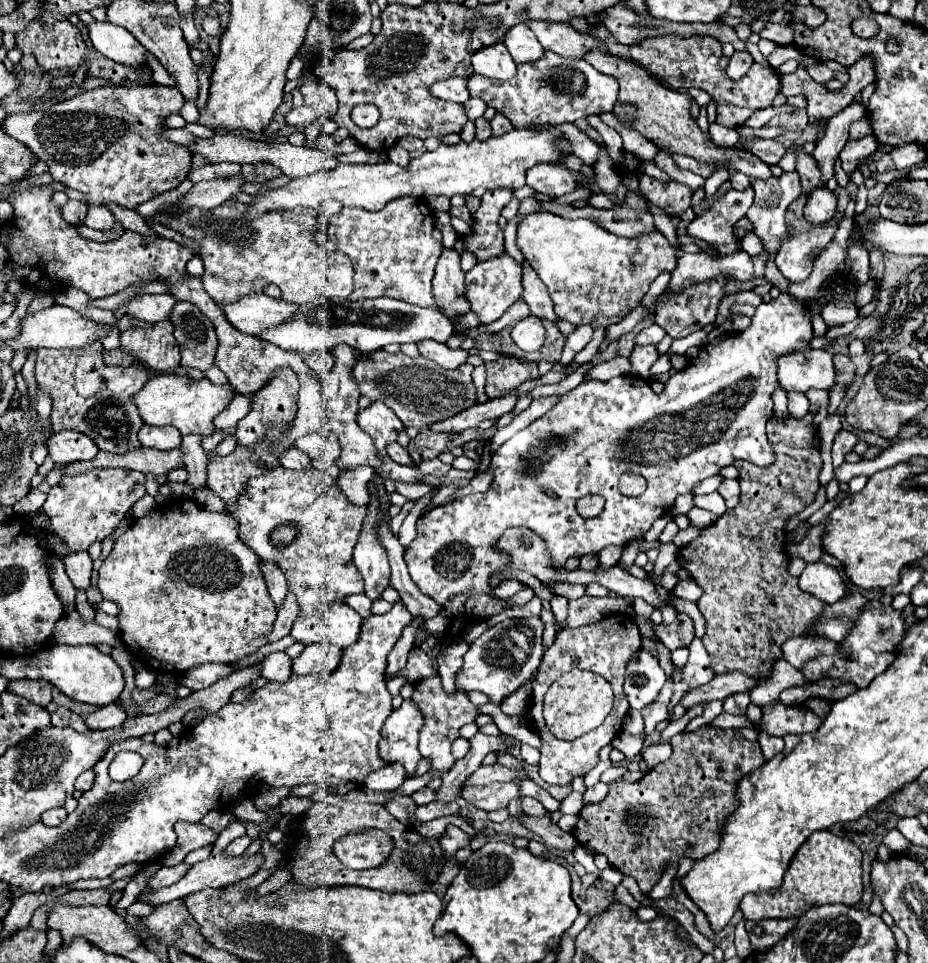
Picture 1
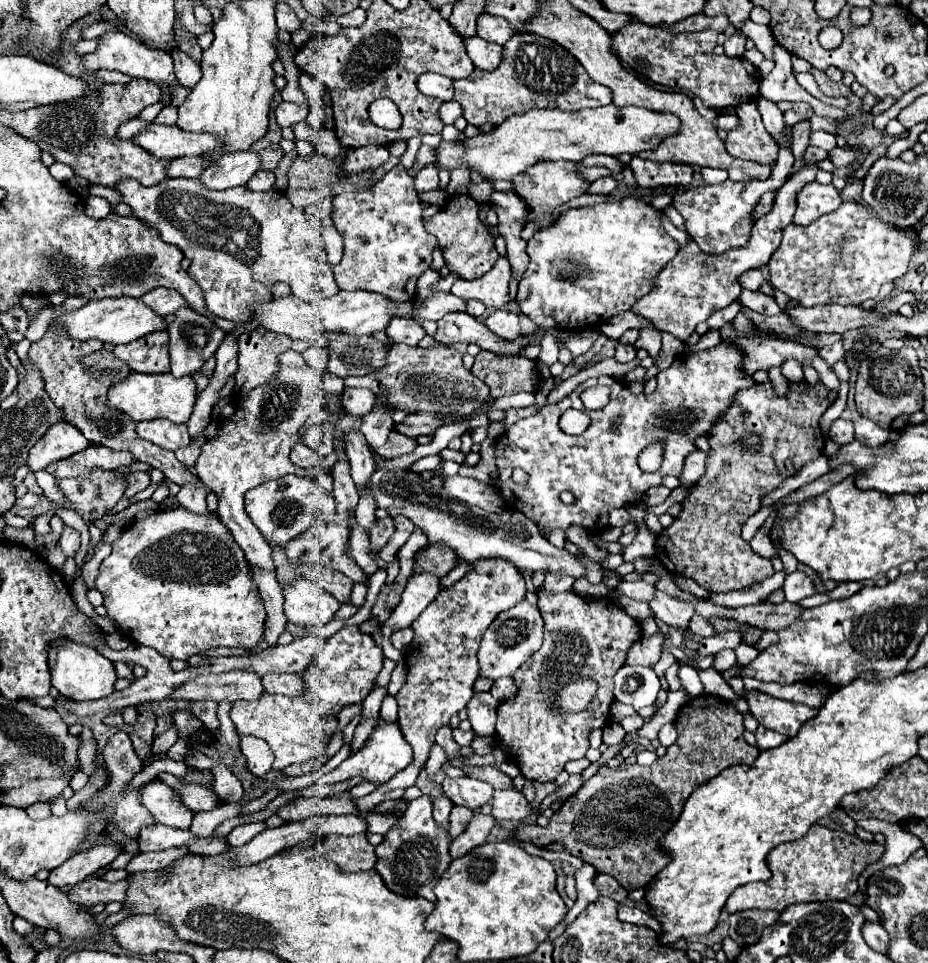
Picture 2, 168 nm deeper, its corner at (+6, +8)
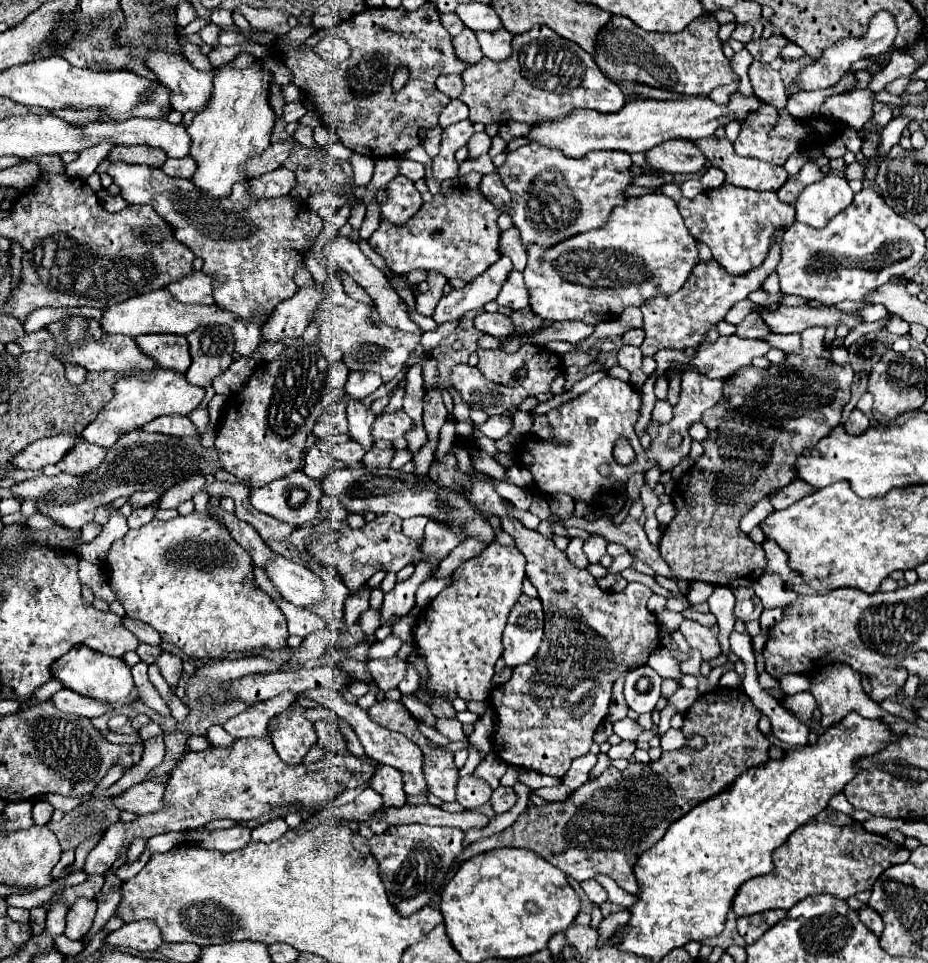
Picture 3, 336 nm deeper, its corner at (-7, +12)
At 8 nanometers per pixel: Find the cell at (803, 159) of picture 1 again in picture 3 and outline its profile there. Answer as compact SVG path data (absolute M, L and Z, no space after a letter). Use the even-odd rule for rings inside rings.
M753 62L749 68L749 78L751 78L757 98L761 98L763 102L771 104L777 110L785 110L787 94L785 94L785 86L777 70L773 70L769 64Z

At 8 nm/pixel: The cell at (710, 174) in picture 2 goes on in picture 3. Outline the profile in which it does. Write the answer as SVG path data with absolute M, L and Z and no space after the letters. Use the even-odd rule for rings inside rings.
M711 166L711 168L703 174L701 184L703 184L705 190L713 190L713 188L717 188L717 186L723 186L723 184L725 184L725 172L723 172L721 168Z

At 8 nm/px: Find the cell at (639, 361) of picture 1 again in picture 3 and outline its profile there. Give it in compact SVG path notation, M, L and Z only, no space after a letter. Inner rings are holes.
M623 346L619 350L619 354L617 354L619 366L623 366L629 372L641 368L641 358L643 358L643 354L641 354L641 350L637 346Z

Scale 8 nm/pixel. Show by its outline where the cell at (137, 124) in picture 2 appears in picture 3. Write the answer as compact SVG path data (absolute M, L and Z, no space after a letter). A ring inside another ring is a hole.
M99 142L97 146L81 150L79 156L77 156L77 160L73 160L73 162L65 166L65 172L69 176L77 176L77 178L87 180L95 172L95 168L99 166L99 162L109 154L109 150L113 146L115 144L111 144L111 142Z

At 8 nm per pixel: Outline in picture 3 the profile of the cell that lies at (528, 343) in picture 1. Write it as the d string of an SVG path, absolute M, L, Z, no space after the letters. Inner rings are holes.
M483 312L475 318L475 326L481 330L481 332L487 332L495 338L503 338L503 336L509 336L515 332L515 326L513 326L513 320L509 314L505 312Z

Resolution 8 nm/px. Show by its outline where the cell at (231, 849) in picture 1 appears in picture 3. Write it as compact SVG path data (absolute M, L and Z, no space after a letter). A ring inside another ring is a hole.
M275 818L275 820L269 820L261 826L255 826L251 830L251 840L253 842L273 842L275 838L281 838L287 830L289 830L289 826L285 824L285 820Z

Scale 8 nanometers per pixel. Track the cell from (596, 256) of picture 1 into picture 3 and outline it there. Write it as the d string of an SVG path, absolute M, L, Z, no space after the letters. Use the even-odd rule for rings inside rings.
M645 194L637 198L629 198L625 206L613 208L611 216L601 228L571 236L555 246L543 248L539 244L531 244L529 262L523 270L525 284L529 290L531 310L543 320L579 320L585 324L599 324L603 320L617 318L627 306L641 306L641 302L677 292L691 268L697 264L697 242L687 232L683 218L679 214L677 204L665 194Z

